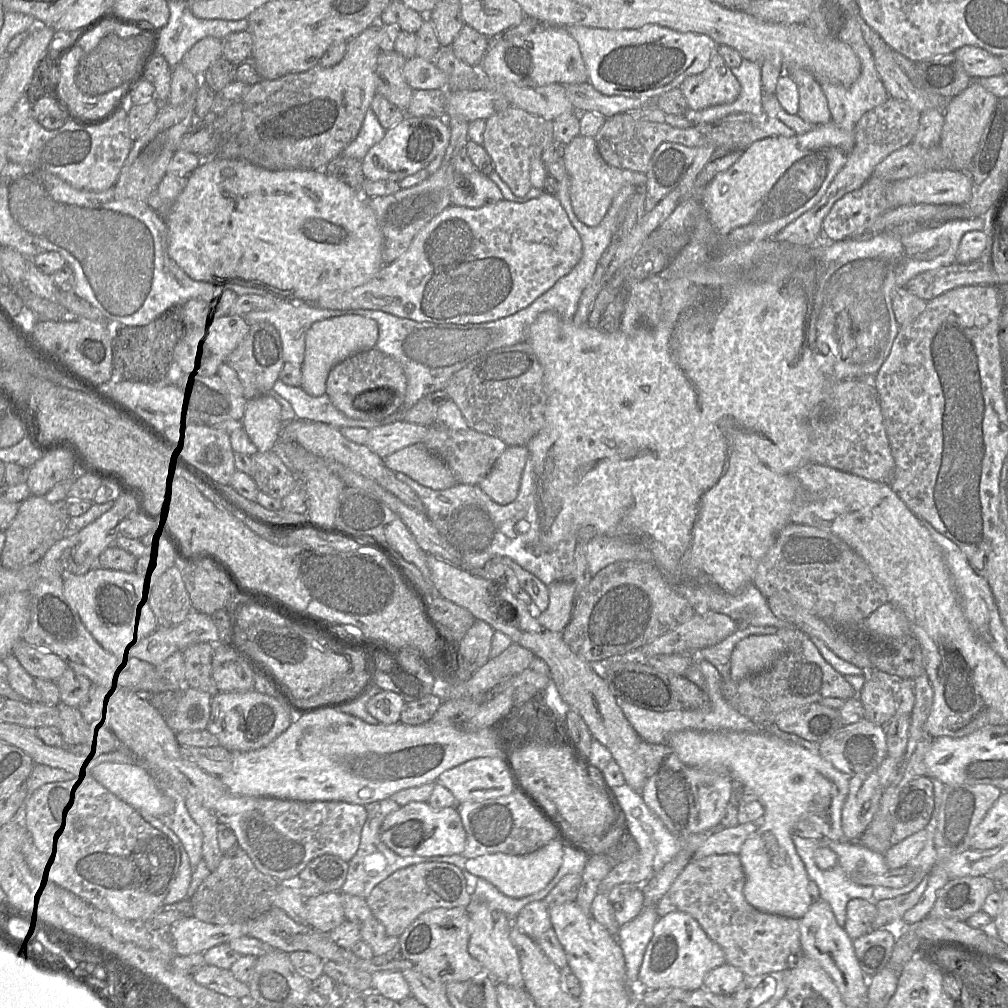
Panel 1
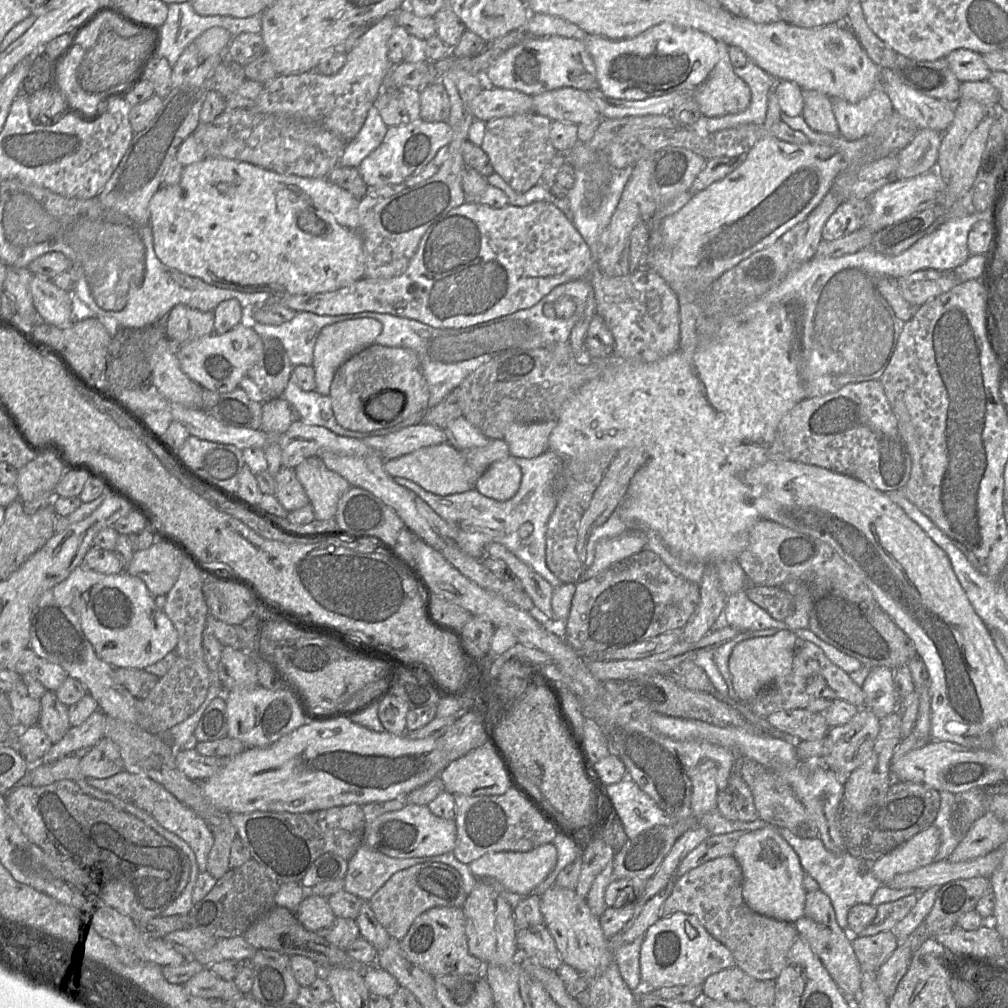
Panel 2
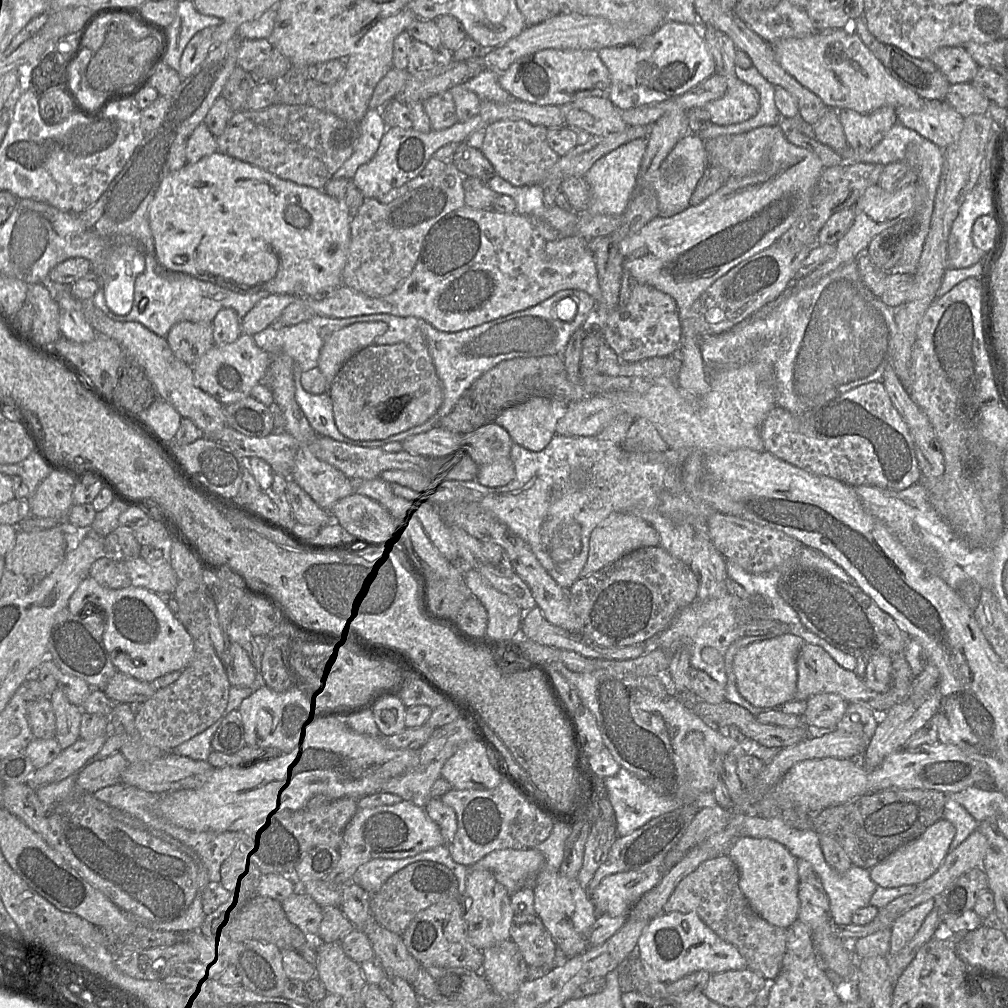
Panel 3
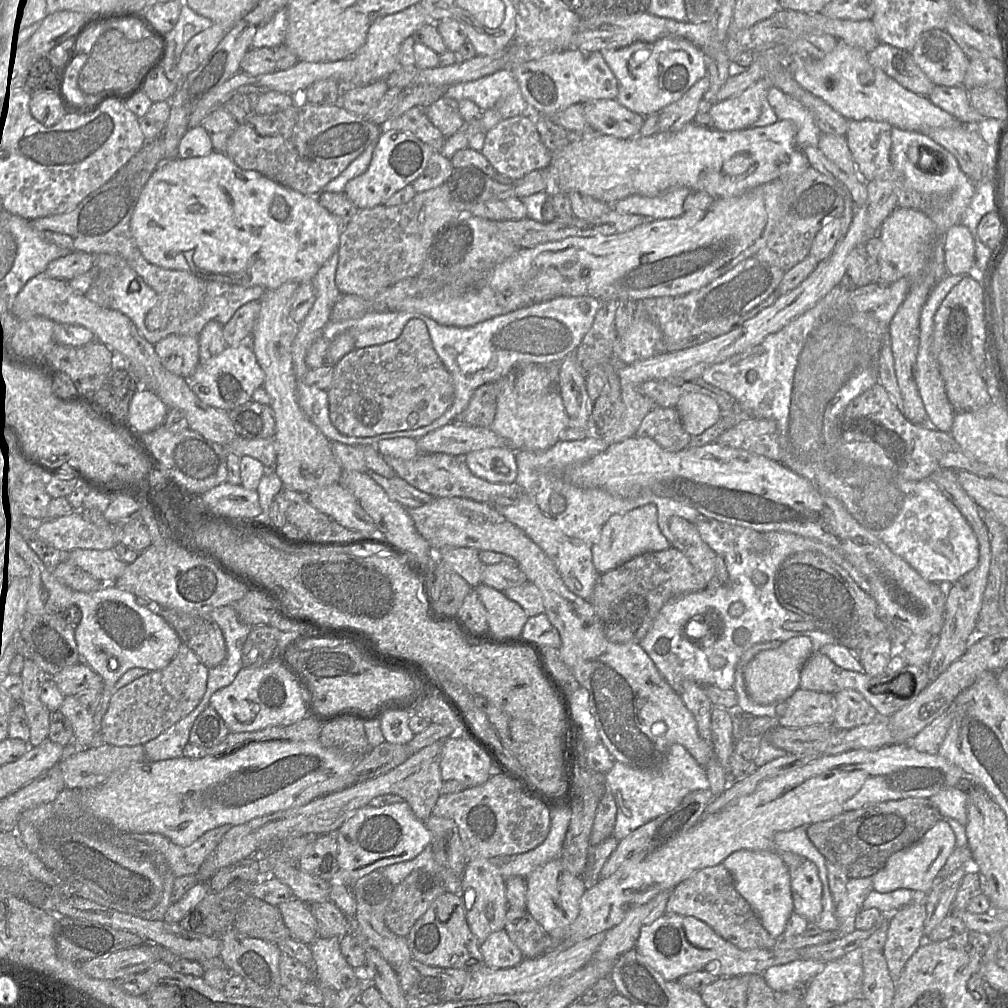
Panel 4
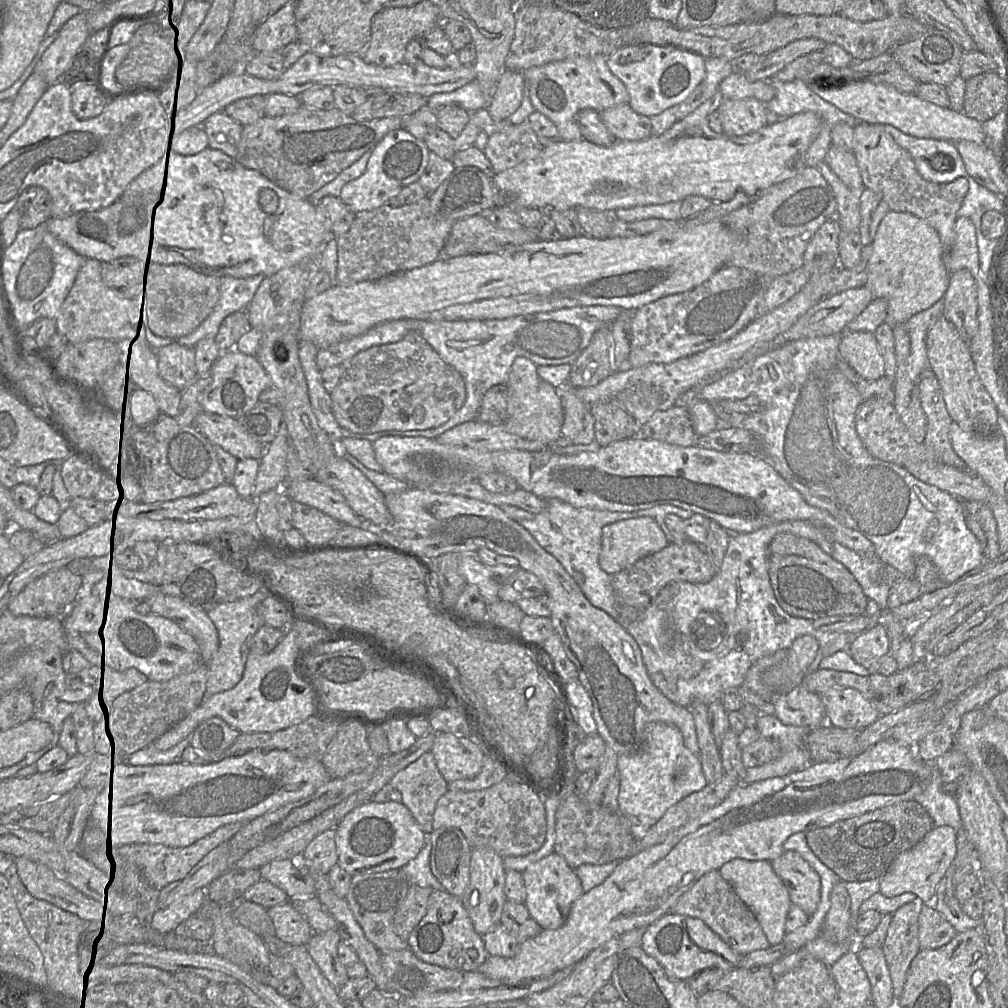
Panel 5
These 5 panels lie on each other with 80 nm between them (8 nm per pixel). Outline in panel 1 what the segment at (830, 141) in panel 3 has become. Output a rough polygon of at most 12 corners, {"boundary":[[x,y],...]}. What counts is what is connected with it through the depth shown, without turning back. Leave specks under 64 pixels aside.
{"boundary":[[785,67],[799,92],[798,115],[813,125],[832,121],[818,79]]}

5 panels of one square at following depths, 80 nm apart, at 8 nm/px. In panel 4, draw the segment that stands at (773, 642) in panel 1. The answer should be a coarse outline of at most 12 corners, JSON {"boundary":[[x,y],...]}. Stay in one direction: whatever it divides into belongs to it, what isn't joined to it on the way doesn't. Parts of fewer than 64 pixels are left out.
{"boundary":[[806,636],[757,653],[744,672],[749,698],[785,702],[812,653]]}

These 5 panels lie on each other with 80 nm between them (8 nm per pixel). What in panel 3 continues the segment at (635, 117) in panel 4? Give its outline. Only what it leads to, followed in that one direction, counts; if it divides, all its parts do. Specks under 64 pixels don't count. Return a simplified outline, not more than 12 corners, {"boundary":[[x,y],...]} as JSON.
{"boundary":[[581,97],[560,107],[566,126],[592,136],[628,127],[608,98]]}

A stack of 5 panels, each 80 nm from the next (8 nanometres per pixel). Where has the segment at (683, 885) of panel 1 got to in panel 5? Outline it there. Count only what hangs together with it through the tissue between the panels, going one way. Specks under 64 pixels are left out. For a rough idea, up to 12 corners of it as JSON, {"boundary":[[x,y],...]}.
{"boundary":[[719,870],[669,913],[701,919],[741,956],[771,946]]}

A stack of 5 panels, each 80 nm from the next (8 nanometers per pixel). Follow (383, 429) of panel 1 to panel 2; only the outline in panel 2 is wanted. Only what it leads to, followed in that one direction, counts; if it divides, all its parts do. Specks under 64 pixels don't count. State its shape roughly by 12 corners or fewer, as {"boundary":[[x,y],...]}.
{"boundary":[[417,424],[384,436],[383,460],[447,442],[445,431]]}

